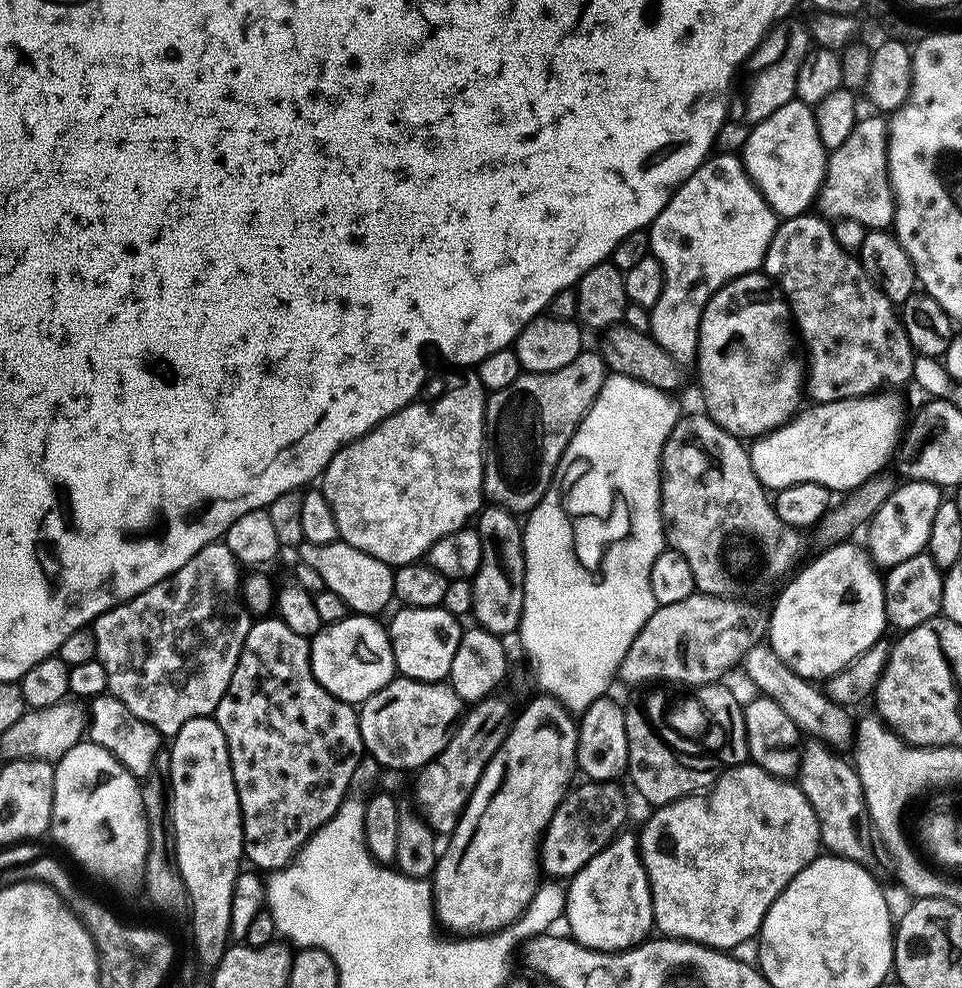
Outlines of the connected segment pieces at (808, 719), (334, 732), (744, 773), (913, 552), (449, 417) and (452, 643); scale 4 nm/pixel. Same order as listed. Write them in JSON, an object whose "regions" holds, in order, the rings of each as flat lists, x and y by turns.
{"regions":[[[767,643,753,646,742,661,742,668,748,671,748,680,757,689,757,693,769,696,794,722,805,737,819,740,825,746,848,744,854,740,854,720,848,717,849,709,843,704,835,704,815,683,798,675]],[[260,618,253,623,252,629,246,634,246,642,242,646,242,654,238,658,238,666,232,675,232,681,228,687,228,695,218,702,214,713,216,725,222,730,226,738,226,746,230,754,230,766,234,774,234,782,240,799,240,816,244,819,244,856,257,869,268,868,275,870,283,868,291,861,294,853,306,843,310,837,321,828,326,821,331,820,344,803,348,793,348,783,353,783,356,769,361,767,360,756,365,755,362,734,360,733,360,718,357,709,347,704,345,700,339,700,332,696,319,684,312,673,312,650,309,637,294,634,290,626,286,626,278,618]],[[751,762,725,767,707,795,683,796,681,800,659,805,653,812,656,813,645,822,644,829,638,832,638,851,640,860,644,863,644,876,648,880,648,889,652,895,652,919,655,927,661,928,659,931,665,937,692,941,713,949,734,950,732,948,738,947,743,940,748,940,751,936,753,939,764,925,764,915,782,894,782,890,811,860,815,860,822,852,818,818,801,788,795,783,785,782,781,777,772,776]],[[922,480,901,483,866,525,867,555,884,570,893,568,898,562,906,562,906,558,921,555,928,547,930,525,934,523,934,514,938,514,941,499,942,490,936,484]],[[472,374,472,376,466,377,457,388,446,389,437,400,432,400,429,404,420,403,413,402,406,405,405,408,400,408,366,434,362,434,356,440,351,440,343,448,339,448,322,473,322,481,324,480,322,491,326,502,330,502,330,510,334,510,334,522,338,522,338,530,340,531,339,539,393,566,419,561,434,542,438,542,442,537,449,536,451,532,457,532,459,528,465,527,471,521,468,519,472,515,473,519,481,511,482,497,484,496,484,405,486,403,486,389,482,386,479,375]],[[443,606,401,607,399,611,400,613,386,624,388,636,392,640,392,653,397,673,409,680,424,680,427,684,443,681,450,670,450,662,454,662,454,650,458,650,462,631,461,621,451,616]]]}

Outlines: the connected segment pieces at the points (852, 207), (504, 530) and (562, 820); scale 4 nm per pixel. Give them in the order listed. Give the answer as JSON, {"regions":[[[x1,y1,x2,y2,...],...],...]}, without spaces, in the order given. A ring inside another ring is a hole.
{"regions":[[[871,115,865,120,864,117,857,119,850,136,827,153,824,180,814,204,817,209,820,207,819,215,829,222,853,220,864,230,884,230,893,223,898,207,888,178,890,128,883,115]],[[495,506,485,507,479,513,479,520,478,531,480,533,480,545,482,546,482,558,476,575,471,577,472,589,474,590,471,615,476,616,475,623,479,627,504,638,507,637,507,632,515,633,519,629,520,615,524,609,524,534,522,524,513,513]],[[611,780,584,782,581,788,573,787,560,801,552,821,544,830,538,859,543,871,549,877,565,876,571,878,621,835,624,823,628,820,628,800,620,789,619,783],[560,832,564,836,572,836,569,844,560,844]]]}

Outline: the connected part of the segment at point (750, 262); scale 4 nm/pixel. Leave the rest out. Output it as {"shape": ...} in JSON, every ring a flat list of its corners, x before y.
{"shape":[[717,153,702,166,702,176,685,180,670,197,668,204,649,225,649,251,658,258,665,273,662,294,649,311,649,333,680,366,697,359,700,346,701,314,713,293,731,279,763,267,765,254,778,227,778,217,756,185,748,177,743,161,735,153]]}

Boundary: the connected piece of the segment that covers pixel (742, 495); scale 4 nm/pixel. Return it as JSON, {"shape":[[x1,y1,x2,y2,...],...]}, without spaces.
{"shape":[[681,415,664,444,660,455,660,519,667,547,686,558,694,573,696,592,703,594,706,589,712,588,712,584,720,588,720,580,712,576,712,568,716,568,716,548,720,548,720,536,724,536,728,528,752,528,752,516,756,516,756,528,776,528,776,532,780,532,784,523,778,518,769,493,754,474,749,449,743,448,740,445,743,443,720,428,711,416,699,415]]}

